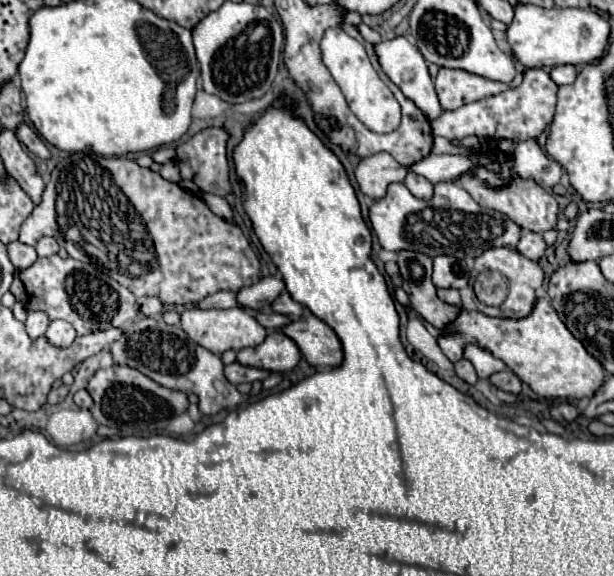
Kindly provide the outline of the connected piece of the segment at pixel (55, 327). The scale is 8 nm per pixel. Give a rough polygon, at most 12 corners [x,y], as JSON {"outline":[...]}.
{"outline":[[55,319],[45,337],[57,347],[69,347],[75,339],[71,323]]}

